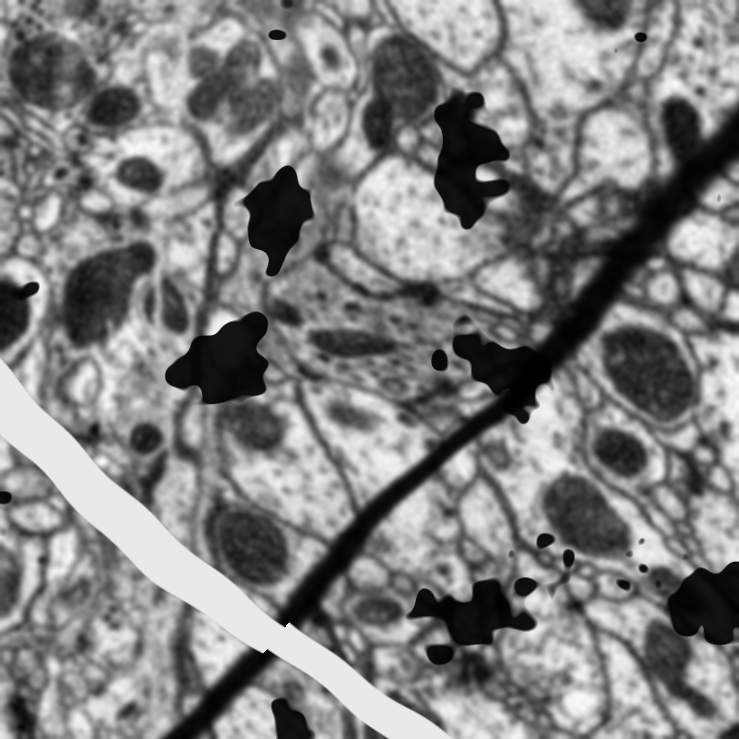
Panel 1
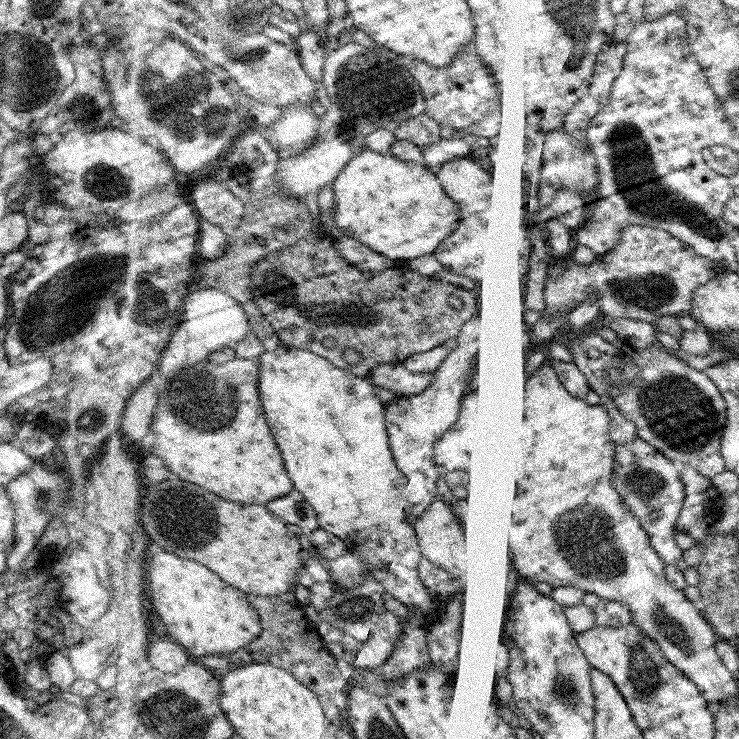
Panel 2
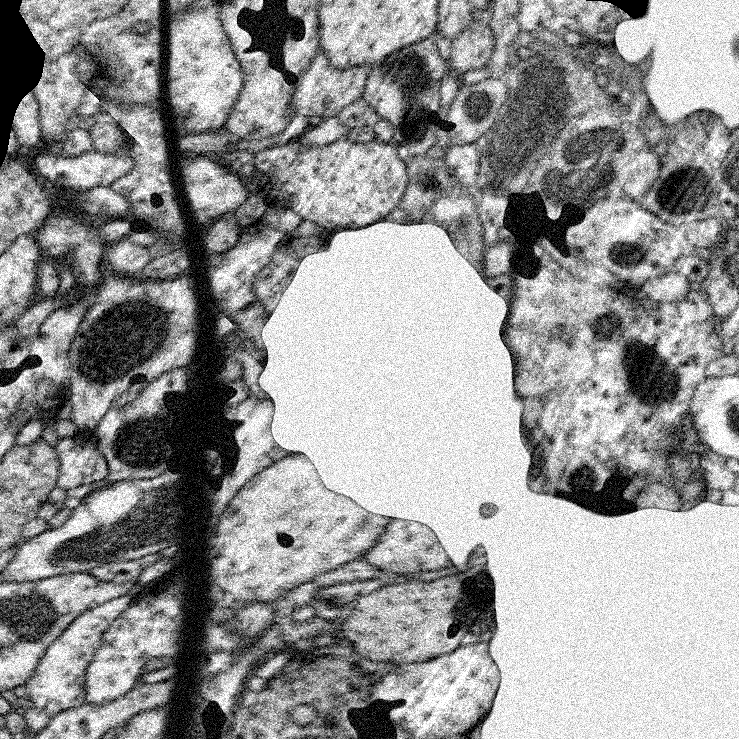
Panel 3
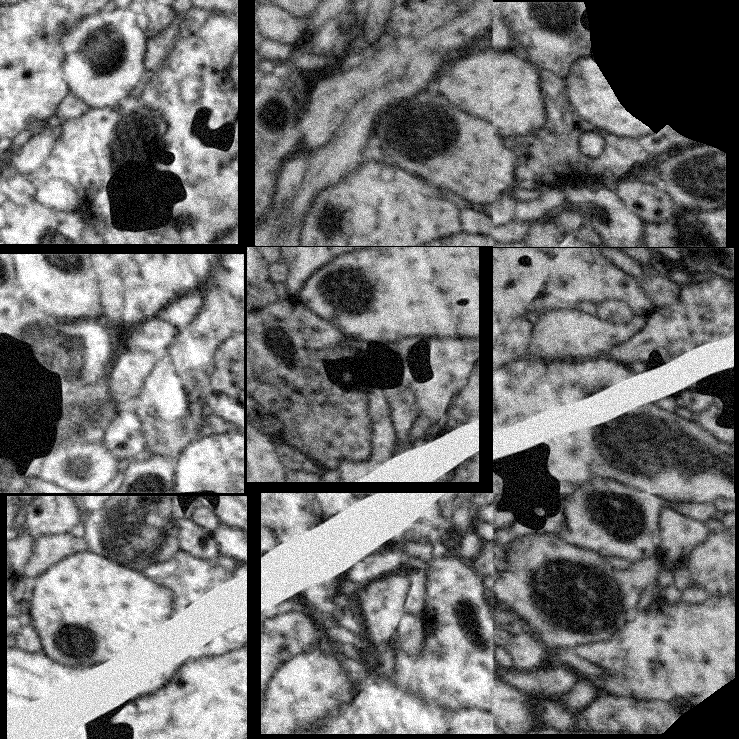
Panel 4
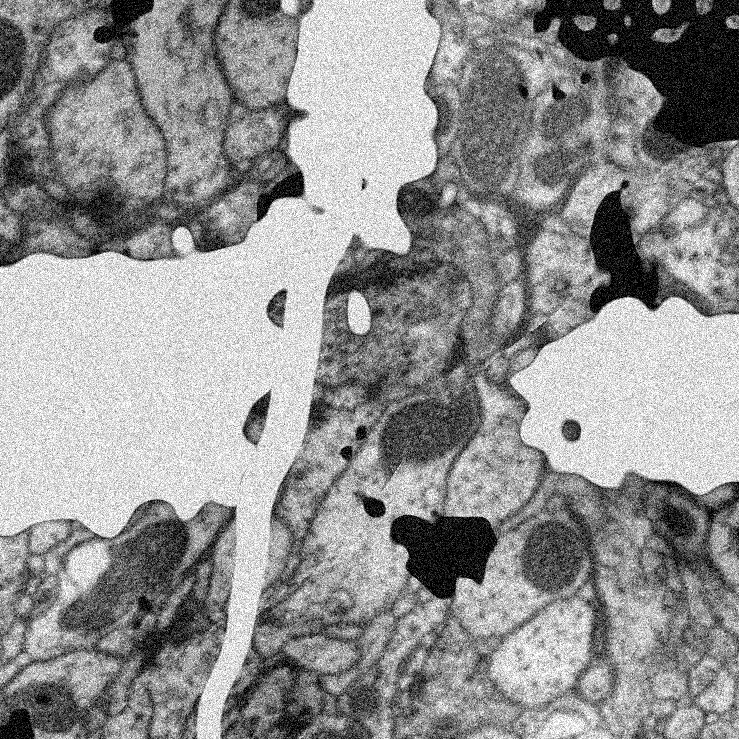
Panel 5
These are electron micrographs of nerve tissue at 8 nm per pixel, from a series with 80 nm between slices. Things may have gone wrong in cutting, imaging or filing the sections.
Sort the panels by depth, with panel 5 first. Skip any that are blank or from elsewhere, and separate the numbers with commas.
5, 3, 4, 1, 2

